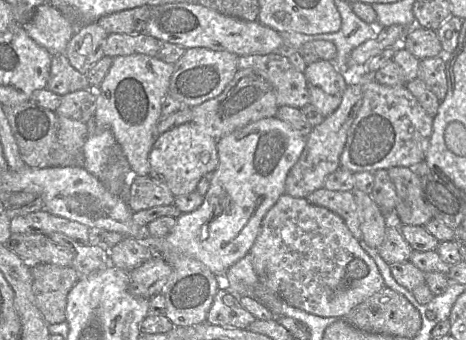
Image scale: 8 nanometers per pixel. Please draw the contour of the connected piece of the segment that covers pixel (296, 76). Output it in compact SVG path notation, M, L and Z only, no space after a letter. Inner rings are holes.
M284 55L239 56L238 70L251 69L261 75L273 88L278 106L303 108L310 103L304 73L297 70Z

